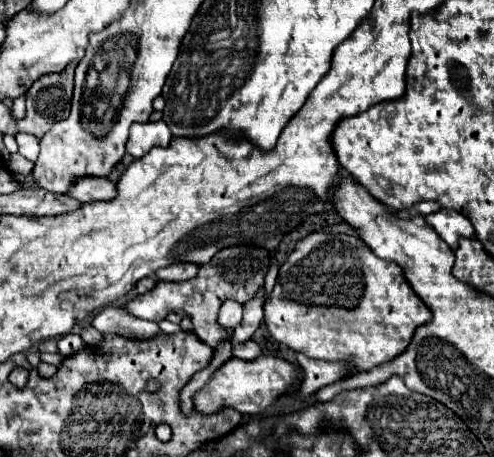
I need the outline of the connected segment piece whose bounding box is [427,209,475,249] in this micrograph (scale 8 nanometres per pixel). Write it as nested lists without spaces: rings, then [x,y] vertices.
[[[441,209],[439,213],[427,215],[427,223],[437,231],[437,235],[455,249],[459,245],[459,237],[473,239],[475,231],[471,227],[471,221],[453,209]]]

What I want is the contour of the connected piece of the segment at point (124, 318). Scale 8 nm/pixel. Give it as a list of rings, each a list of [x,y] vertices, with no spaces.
[[[105,307],[93,319],[93,327],[101,333],[117,333],[127,339],[151,339],[157,335],[159,325],[133,317],[125,307]]]

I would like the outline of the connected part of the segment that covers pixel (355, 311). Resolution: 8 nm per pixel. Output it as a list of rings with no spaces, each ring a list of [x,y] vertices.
[[[311,233],[297,241],[263,311],[265,325],[279,343],[313,359],[351,359],[359,371],[369,371],[401,355],[415,329],[433,317],[411,291],[403,271],[373,255],[355,233]]]

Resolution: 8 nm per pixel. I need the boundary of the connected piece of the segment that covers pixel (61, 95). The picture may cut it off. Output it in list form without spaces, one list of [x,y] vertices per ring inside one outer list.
[[[77,61],[69,63],[61,73],[45,75],[27,91],[27,115],[25,119],[17,121],[21,133],[31,133],[41,139],[57,121],[69,115],[75,67]]]

